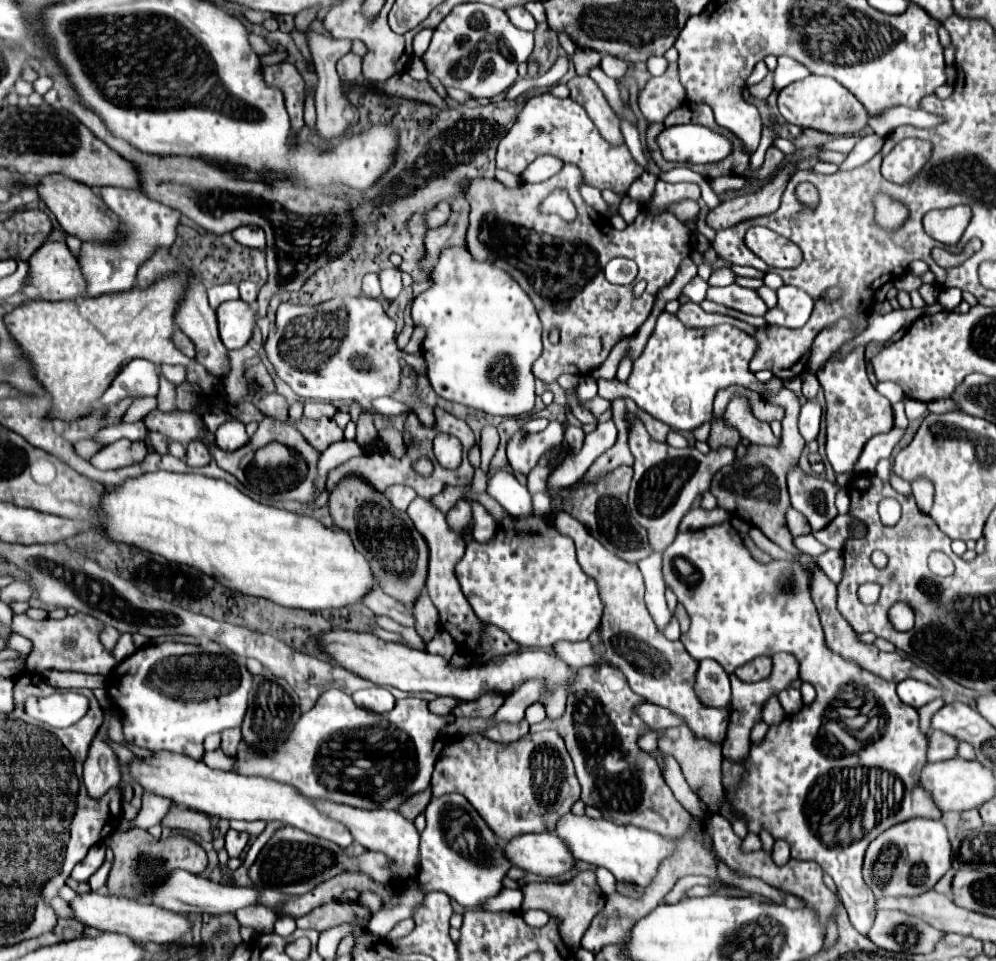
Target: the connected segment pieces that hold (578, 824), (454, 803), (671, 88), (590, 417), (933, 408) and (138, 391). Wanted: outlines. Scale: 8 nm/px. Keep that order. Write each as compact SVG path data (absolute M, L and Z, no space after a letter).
M566 814L556 826L556 834L564 842L568 842L572 854L578 860L608 868L616 876L616 880L632 882L638 886L650 886L652 880L658 876L658 868L664 862L664 858L670 858L676 852L674 840L668 840L668 838L664 838L656 832L648 832L644 828L620 826L620 824L614 824L604 818L592 820L588 816Z
M446 794L446 796L442 796L442 798L432 798L430 804L426 806L426 828L424 828L422 838L420 838L420 882L422 882L422 888L424 888L426 892L434 892L434 890L446 892L450 898L454 898L454 900L456 900L460 906L464 906L464 908L480 908L482 902L486 902L486 900L490 900L490 898L494 898L494 896L498 896L498 894L502 892L502 888L504 888L504 886L502 886L502 880L506 878L508 870L512 868L512 862L508 860L504 848L506 848L506 842L500 840L500 838L488 828L488 824L486 824L486 822L480 818L480 814L472 808L472 804L468 804L468 800L464 800L464 796L460 796L460 794Z
M670 64L670 68L658 76L652 78L642 90L640 90L640 110L650 122L660 122L666 118L666 114L674 108L678 108L686 98L686 90L682 88L678 80L676 64Z
M570 390L566 392L566 396L568 396L568 406L570 406L572 414L574 414L582 424L596 424L596 422L598 422L598 420L596 420L596 416L594 416L592 412L588 412L584 406L580 406L578 402L570 402L570 396L572 396L572 392L570 392Z
M952 398L930 402L930 412L934 412L934 414L944 414L944 412L952 412L952 410L958 410L958 404Z
M132 360L112 380L110 388L102 394L100 404L108 406L122 400L124 396L156 396L156 394L158 394L156 366L148 360Z

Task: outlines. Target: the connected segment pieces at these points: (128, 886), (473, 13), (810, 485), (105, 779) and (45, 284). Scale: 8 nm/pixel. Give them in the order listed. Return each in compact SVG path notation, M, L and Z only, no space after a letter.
M116 830L108 838L108 846L114 850L114 864L108 876L108 890L112 896L124 896L130 900L144 898L148 890L162 884L172 870L188 870L192 874L202 874L208 866L208 858L204 848L188 836L172 834L168 838L152 838L146 830Z
M466 2L456 6L434 30L424 54L424 64L446 88L458 88L472 98L494 98L508 90L518 78L518 64L528 62L534 48L534 34L516 28L504 10L488 4Z
M798 466L788 474L790 504L808 518L812 532L826 528L836 518L836 490L840 490L838 484L832 484L818 476L808 476Z
M102 724L92 740L88 758L84 762L84 784L92 798L104 796L112 786L120 784L120 762L108 746L108 726Z
M50 240L50 242L42 244L34 252L34 256L28 260L28 264L32 270L32 274L28 276L28 284L38 288L38 298L42 298L42 300L70 300L70 298L84 294L84 288L86 288L84 278L80 276L76 256L68 250L66 242Z

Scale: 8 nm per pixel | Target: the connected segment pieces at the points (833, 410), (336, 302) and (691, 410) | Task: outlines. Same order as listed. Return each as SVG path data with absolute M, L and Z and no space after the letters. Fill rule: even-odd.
M856 346L848 354L834 352L816 374L826 396L826 456L834 472L852 472L864 444L894 426L890 402L868 380L864 350L864 346Z
M362 294L334 296L332 300L318 306L280 304L276 312L276 324L266 342L266 352L274 364L276 374L304 400L352 400L360 404L362 412L370 412L374 416L380 414L374 410L372 400L380 396L392 396L400 388L400 360L406 356L406 352L396 342L396 320L384 312L380 300Z
M662 312L642 356L634 362L630 378L626 382L598 380L598 396L610 402L616 398L630 398L670 428L696 430L704 422L710 424L714 420L712 400L720 388L726 388L726 384L746 386L761 395L764 392L778 392L784 386L783 380L774 376L766 384L760 384L750 372L750 346L740 344L738 348L734 346L726 352L726 332L742 330L728 324L712 328L686 328L674 314Z

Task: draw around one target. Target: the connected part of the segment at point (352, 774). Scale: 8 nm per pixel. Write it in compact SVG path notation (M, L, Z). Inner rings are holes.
M530 680L512 692L512 696L508 694L492 718L438 716L430 712L428 702L420 698L396 700L390 712L376 714L356 706L348 694L328 690L312 710L300 716L290 738L276 752L260 754L252 748L238 752L238 772L292 784L312 800L330 800L366 810L398 810L410 796L430 786L430 776L442 746L440 736L448 734L448 726L450 730L458 730L458 736L468 736L482 734L502 722L518 724L526 708L540 698L540 690L542 684Z

